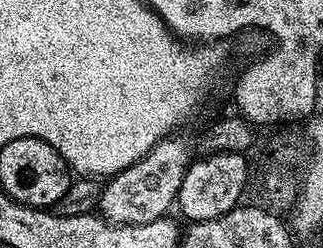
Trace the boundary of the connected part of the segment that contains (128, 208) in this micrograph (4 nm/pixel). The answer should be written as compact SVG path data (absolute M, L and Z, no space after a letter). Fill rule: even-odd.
M178 137L160 140L139 162L132 164L127 170L121 170L105 183L100 203L101 217L121 226L152 224L152 220L165 218L175 209L180 184L184 184L184 174L188 172L192 161L192 142Z

